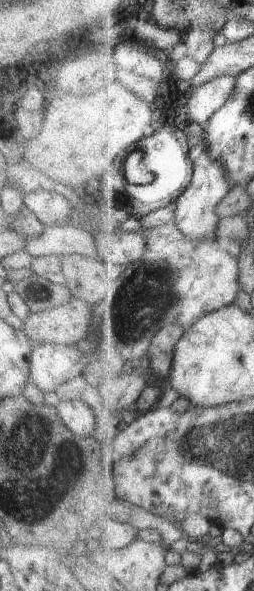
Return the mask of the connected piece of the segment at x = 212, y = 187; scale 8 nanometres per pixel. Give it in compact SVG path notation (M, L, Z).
M201 140L198 149L192 152L193 159L193 176L190 187L177 200L175 208L175 221L180 230L192 238L192 240L216 240L216 230L218 230L218 214L216 214L216 206L220 204L220 200L231 192L232 182L226 174L226 168L222 166L220 158L216 158L206 142Z

